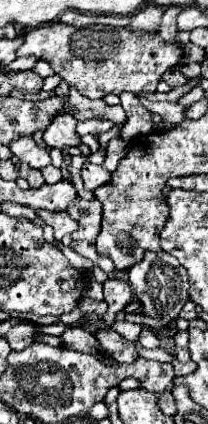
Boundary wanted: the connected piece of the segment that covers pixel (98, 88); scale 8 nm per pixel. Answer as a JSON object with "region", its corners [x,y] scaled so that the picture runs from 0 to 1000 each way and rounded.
{"region":[[[236,54],[139,68],[111,83],[111,106],[82,116],[82,130],[168,130],[216,139],[284,182],[322,186],[389,224],[428,233],[505,229],[514,219],[572,224],[582,215],[726,219],[755,210],[774,177],[880,144],[870,106],[813,106],[764,83],[697,83],[591,64],[505,59],[370,68],[313,54]]]}

